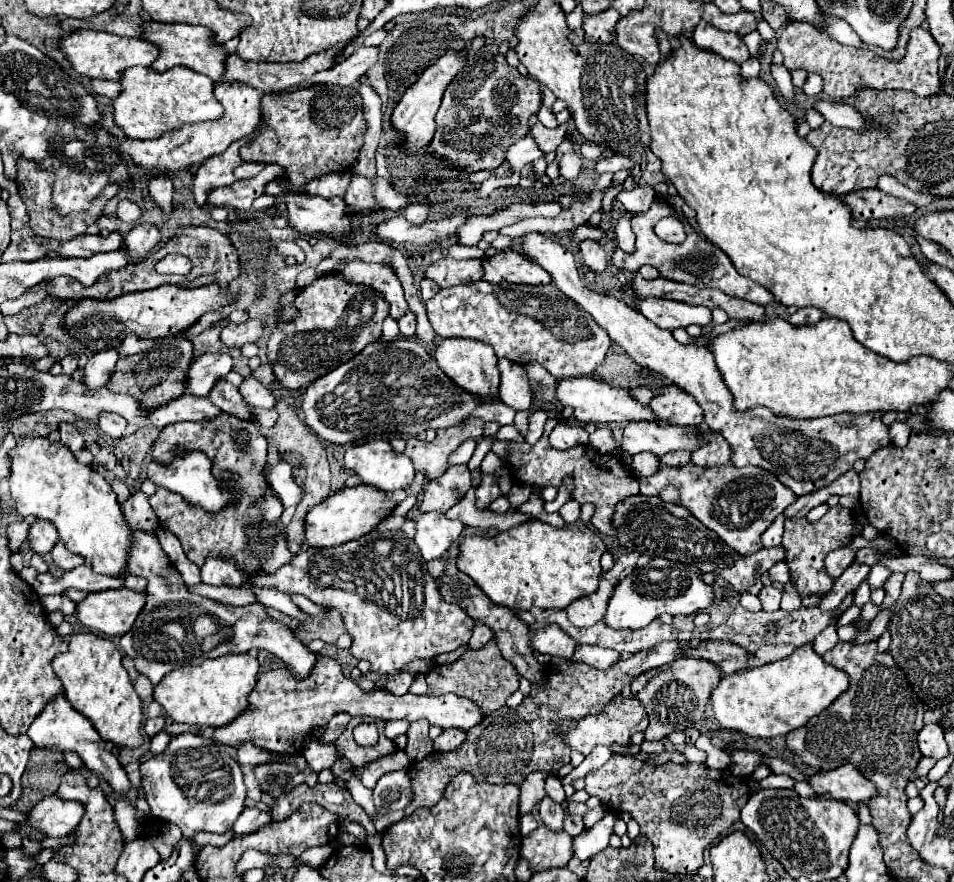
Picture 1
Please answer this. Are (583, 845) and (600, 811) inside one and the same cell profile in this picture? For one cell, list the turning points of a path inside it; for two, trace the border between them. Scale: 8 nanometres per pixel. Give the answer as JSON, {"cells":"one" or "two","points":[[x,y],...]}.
{"cells":"two","points":[[586,829],[592,828],[595,824],[597,824],[597,822],[599,822],[599,820],[602,820],[609,812]]}

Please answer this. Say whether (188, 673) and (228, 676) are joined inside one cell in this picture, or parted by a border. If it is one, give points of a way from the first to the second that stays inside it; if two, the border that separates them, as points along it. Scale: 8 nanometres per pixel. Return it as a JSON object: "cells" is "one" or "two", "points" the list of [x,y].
{"cells":"one","points":[[207,687]]}

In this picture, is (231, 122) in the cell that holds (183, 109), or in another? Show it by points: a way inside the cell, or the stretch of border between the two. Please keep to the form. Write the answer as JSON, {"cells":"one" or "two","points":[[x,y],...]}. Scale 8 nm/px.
{"cells":"two","points":[[157,139],[163,137],[163,134],[174,133],[175,130],[182,129],[184,125],[220,121],[224,116],[224,106],[216,99],[216,85]]}

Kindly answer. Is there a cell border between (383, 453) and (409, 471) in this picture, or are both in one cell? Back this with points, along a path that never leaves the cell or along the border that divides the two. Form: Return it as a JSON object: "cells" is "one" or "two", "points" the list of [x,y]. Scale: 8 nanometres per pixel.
{"cells":"one","points":[[391,472]]}

